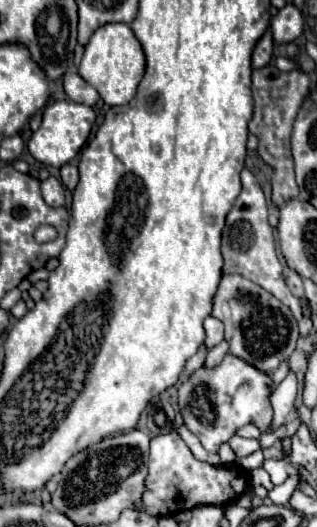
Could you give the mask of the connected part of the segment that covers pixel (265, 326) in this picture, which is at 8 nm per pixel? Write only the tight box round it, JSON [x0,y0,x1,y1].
[211,276,299,374]

